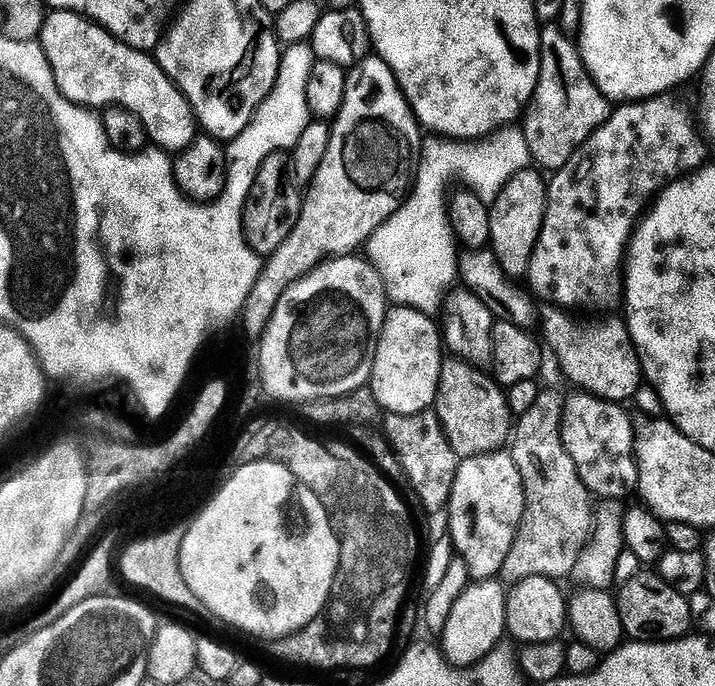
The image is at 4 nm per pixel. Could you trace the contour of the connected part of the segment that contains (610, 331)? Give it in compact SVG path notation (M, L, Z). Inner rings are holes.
M545 305L538 316L567 378L581 391L589 392L608 403L622 404L624 400L633 399L641 391L644 379L640 356L633 346L627 323L620 319L583 326L569 316L569 313L555 305Z

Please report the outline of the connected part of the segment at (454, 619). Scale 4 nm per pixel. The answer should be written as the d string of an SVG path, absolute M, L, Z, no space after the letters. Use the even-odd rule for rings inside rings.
M499 579L469 583L468 589L454 602L444 631L439 633L438 647L455 668L471 668L486 658L506 636L506 588Z

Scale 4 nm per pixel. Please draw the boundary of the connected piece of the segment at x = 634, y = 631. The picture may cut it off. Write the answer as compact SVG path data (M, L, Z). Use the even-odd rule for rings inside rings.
M644 570L619 585L615 593L618 614L622 614L624 635L632 642L663 642L683 640L693 631L694 625L688 597L670 586L655 571Z

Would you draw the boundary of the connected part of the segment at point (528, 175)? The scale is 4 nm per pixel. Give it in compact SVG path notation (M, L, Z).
M532 166L514 173L502 186L496 200L491 201L488 209L492 239L490 250L496 255L496 260L502 266L504 273L513 278L522 278L527 275L532 250L540 237L542 222L548 209L548 184L543 178L545 179Z

